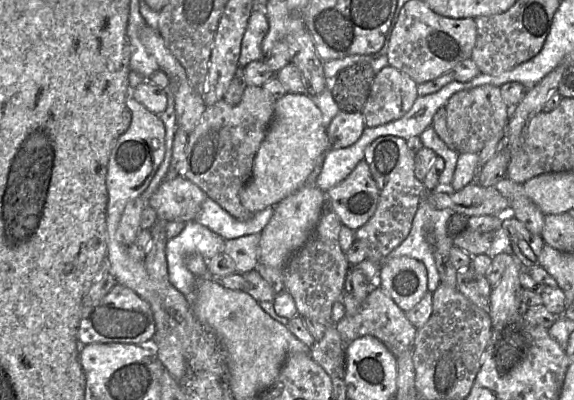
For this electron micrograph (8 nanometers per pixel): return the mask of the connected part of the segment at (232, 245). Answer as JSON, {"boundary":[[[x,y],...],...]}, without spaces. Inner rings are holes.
{"boundary":[[[261,233],[249,234],[225,240],[223,253],[234,262],[236,272],[245,274],[259,264],[259,243]]]}

